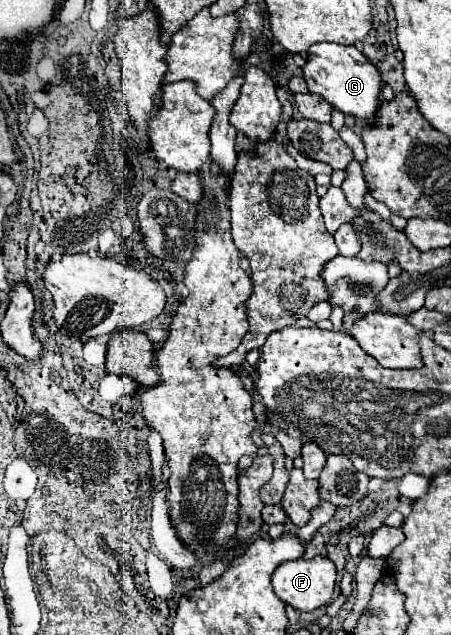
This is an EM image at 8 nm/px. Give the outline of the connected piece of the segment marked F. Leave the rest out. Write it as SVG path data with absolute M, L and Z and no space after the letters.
M314 557L314 559L296 559L282 563L274 575L272 585L276 595L296 611L314 611L318 607L326 607L332 599L336 583L336 567L328 557Z

